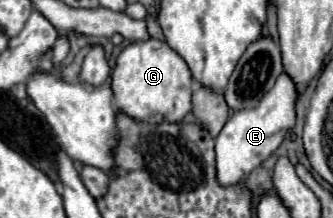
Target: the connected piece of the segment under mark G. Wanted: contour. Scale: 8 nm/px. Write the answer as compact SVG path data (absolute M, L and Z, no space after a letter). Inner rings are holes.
M146 39L126 45L112 69L112 95L118 113L146 123L178 123L190 113L192 75L184 59L164 41Z

